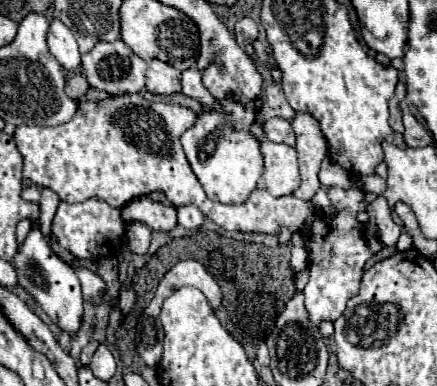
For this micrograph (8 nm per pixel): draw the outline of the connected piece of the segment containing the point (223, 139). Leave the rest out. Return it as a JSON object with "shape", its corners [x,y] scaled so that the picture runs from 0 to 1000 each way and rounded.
{"shape":[[[517,249],[499,264],[508,275],[503,290],[462,275],[462,290],[449,301],[449,321],[430,332],[421,352],[412,352],[412,368],[439,430],[439,446],[467,482],[471,503],[508,528],[554,528],[558,518],[568,518],[600,456],[604,415],[595,368],[572,347],[572,321],[595,316],[590,301],[604,264],[590,254],[568,269],[549,269],[545,259],[535,259],[535,249]]]}

